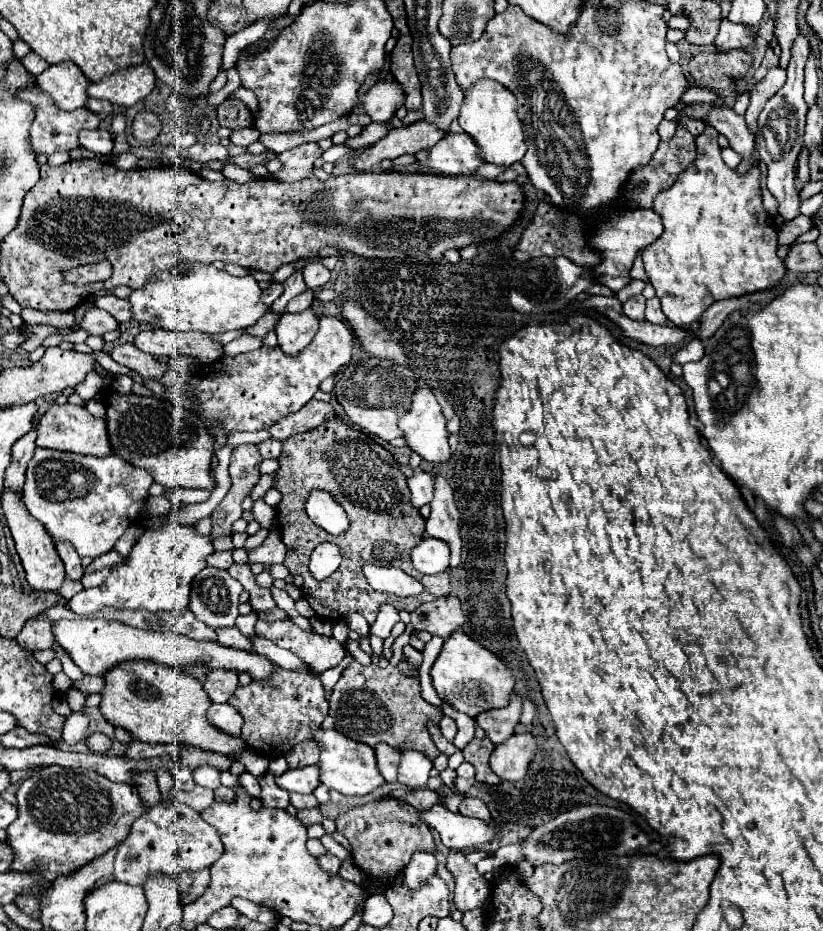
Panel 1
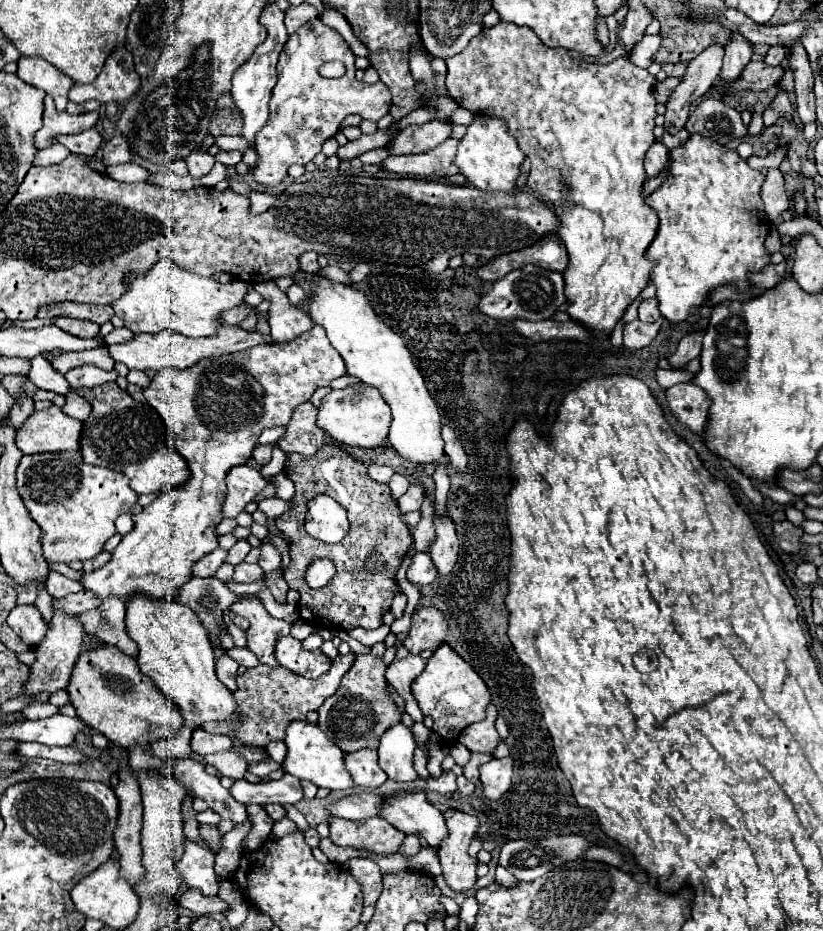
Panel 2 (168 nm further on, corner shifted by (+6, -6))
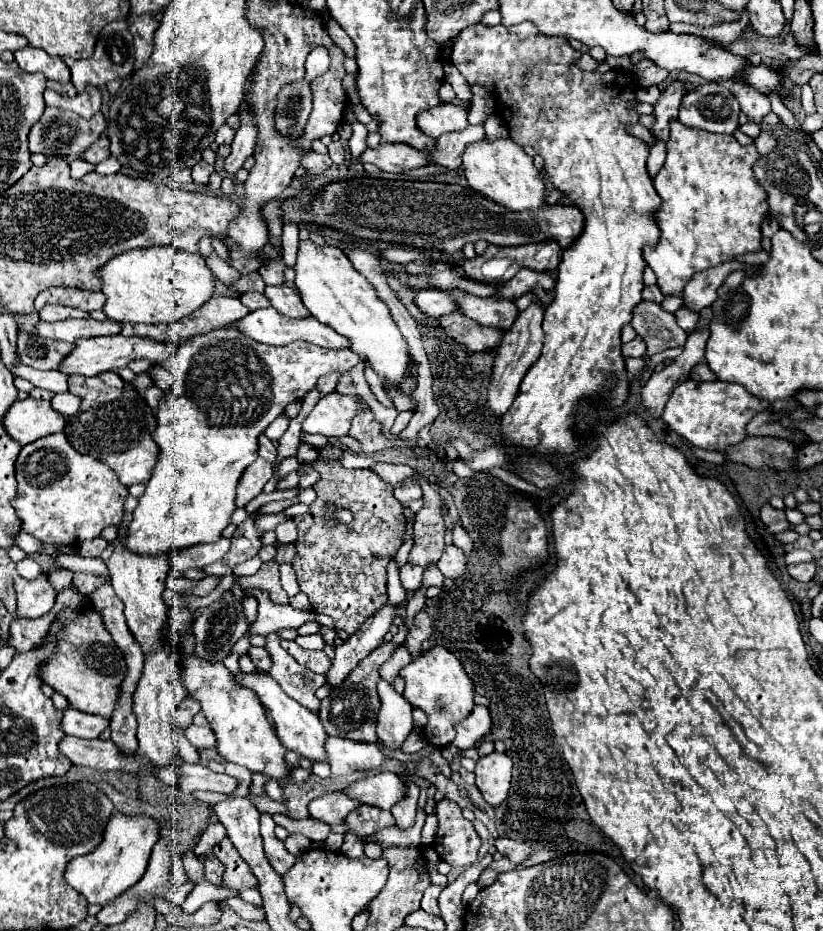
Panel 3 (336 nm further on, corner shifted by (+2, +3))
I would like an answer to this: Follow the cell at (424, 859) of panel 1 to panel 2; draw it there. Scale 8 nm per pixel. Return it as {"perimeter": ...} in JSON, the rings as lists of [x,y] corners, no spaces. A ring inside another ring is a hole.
{"perimeter":[[[408,834],[408,836],[406,836],[406,840],[404,840],[404,844],[400,846],[400,854],[402,854],[402,856],[406,856],[406,858],[410,858],[410,856],[416,856],[418,852],[420,852],[418,836]]]}

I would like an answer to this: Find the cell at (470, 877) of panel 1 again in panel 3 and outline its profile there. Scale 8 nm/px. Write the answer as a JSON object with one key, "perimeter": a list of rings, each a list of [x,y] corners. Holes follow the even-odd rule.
{"perimeter":[[[442,799],[436,805],[438,815],[438,833],[434,839],[434,849],[442,861],[452,867],[470,867],[478,859],[480,837],[474,831],[474,825],[462,817],[460,807]]]}

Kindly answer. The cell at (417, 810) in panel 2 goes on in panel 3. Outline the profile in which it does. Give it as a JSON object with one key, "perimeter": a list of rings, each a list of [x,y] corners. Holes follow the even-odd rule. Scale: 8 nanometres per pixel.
{"perimeter":[[[384,771],[384,773],[356,779],[344,789],[344,793],[350,799],[356,799],[360,803],[374,805],[380,809],[390,809],[396,801],[402,799],[402,795],[406,793],[406,787],[396,773]]]}

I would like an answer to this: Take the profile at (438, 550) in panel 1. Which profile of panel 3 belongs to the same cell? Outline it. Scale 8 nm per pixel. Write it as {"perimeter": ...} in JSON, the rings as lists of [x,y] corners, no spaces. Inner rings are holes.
{"perimeter":[[[406,563],[406,565],[400,569],[402,587],[404,587],[408,593],[418,591],[420,587],[424,587],[424,577],[422,577],[422,575],[424,575],[424,569],[422,569],[422,567]]]}

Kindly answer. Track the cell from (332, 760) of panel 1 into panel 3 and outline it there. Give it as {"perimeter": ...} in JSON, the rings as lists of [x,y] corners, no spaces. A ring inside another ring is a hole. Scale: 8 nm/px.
{"perimeter":[[[238,671],[234,675],[234,681],[236,681],[236,685],[252,689],[256,693],[256,697],[260,699],[264,709],[268,709],[270,717],[274,719],[274,725],[278,729],[278,739],[286,749],[296,751],[300,757],[308,757],[310,761],[316,761],[316,759],[326,761],[326,751],[324,751],[326,731],[324,731],[318,715],[310,713],[306,707],[302,707],[294,699],[286,697],[286,693],[282,693],[280,685],[274,681],[274,677],[270,677],[270,673],[262,673],[262,671],[244,673],[244,671]]]}

